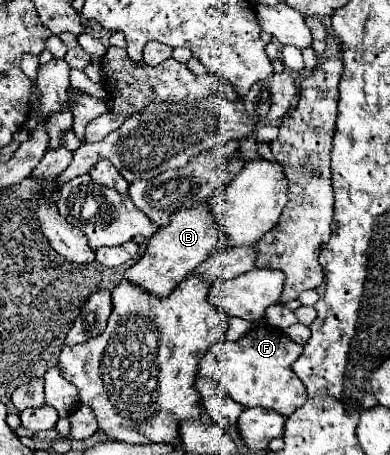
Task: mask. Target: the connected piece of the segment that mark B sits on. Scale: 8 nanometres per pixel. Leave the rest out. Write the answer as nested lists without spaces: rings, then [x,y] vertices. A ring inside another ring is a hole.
[[[208,202],[174,214],[172,222],[150,238],[144,256],[124,272],[124,280],[142,286],[142,290],[148,290],[158,298],[166,298],[196,266],[200,266],[200,262],[204,262],[204,258],[222,250],[222,236],[218,232]]]

